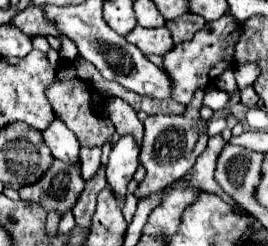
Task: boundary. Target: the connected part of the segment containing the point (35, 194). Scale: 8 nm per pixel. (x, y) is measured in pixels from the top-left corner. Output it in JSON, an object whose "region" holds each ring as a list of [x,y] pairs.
{"region":[[[61,160],[57,174],[47,174],[37,180],[37,184],[25,184],[19,188],[19,194],[23,200],[35,200],[39,202],[47,212],[59,210],[61,214],[71,208],[77,202],[77,196],[81,196],[81,188],[85,186],[81,178],[81,168],[77,164],[65,164]]]}

